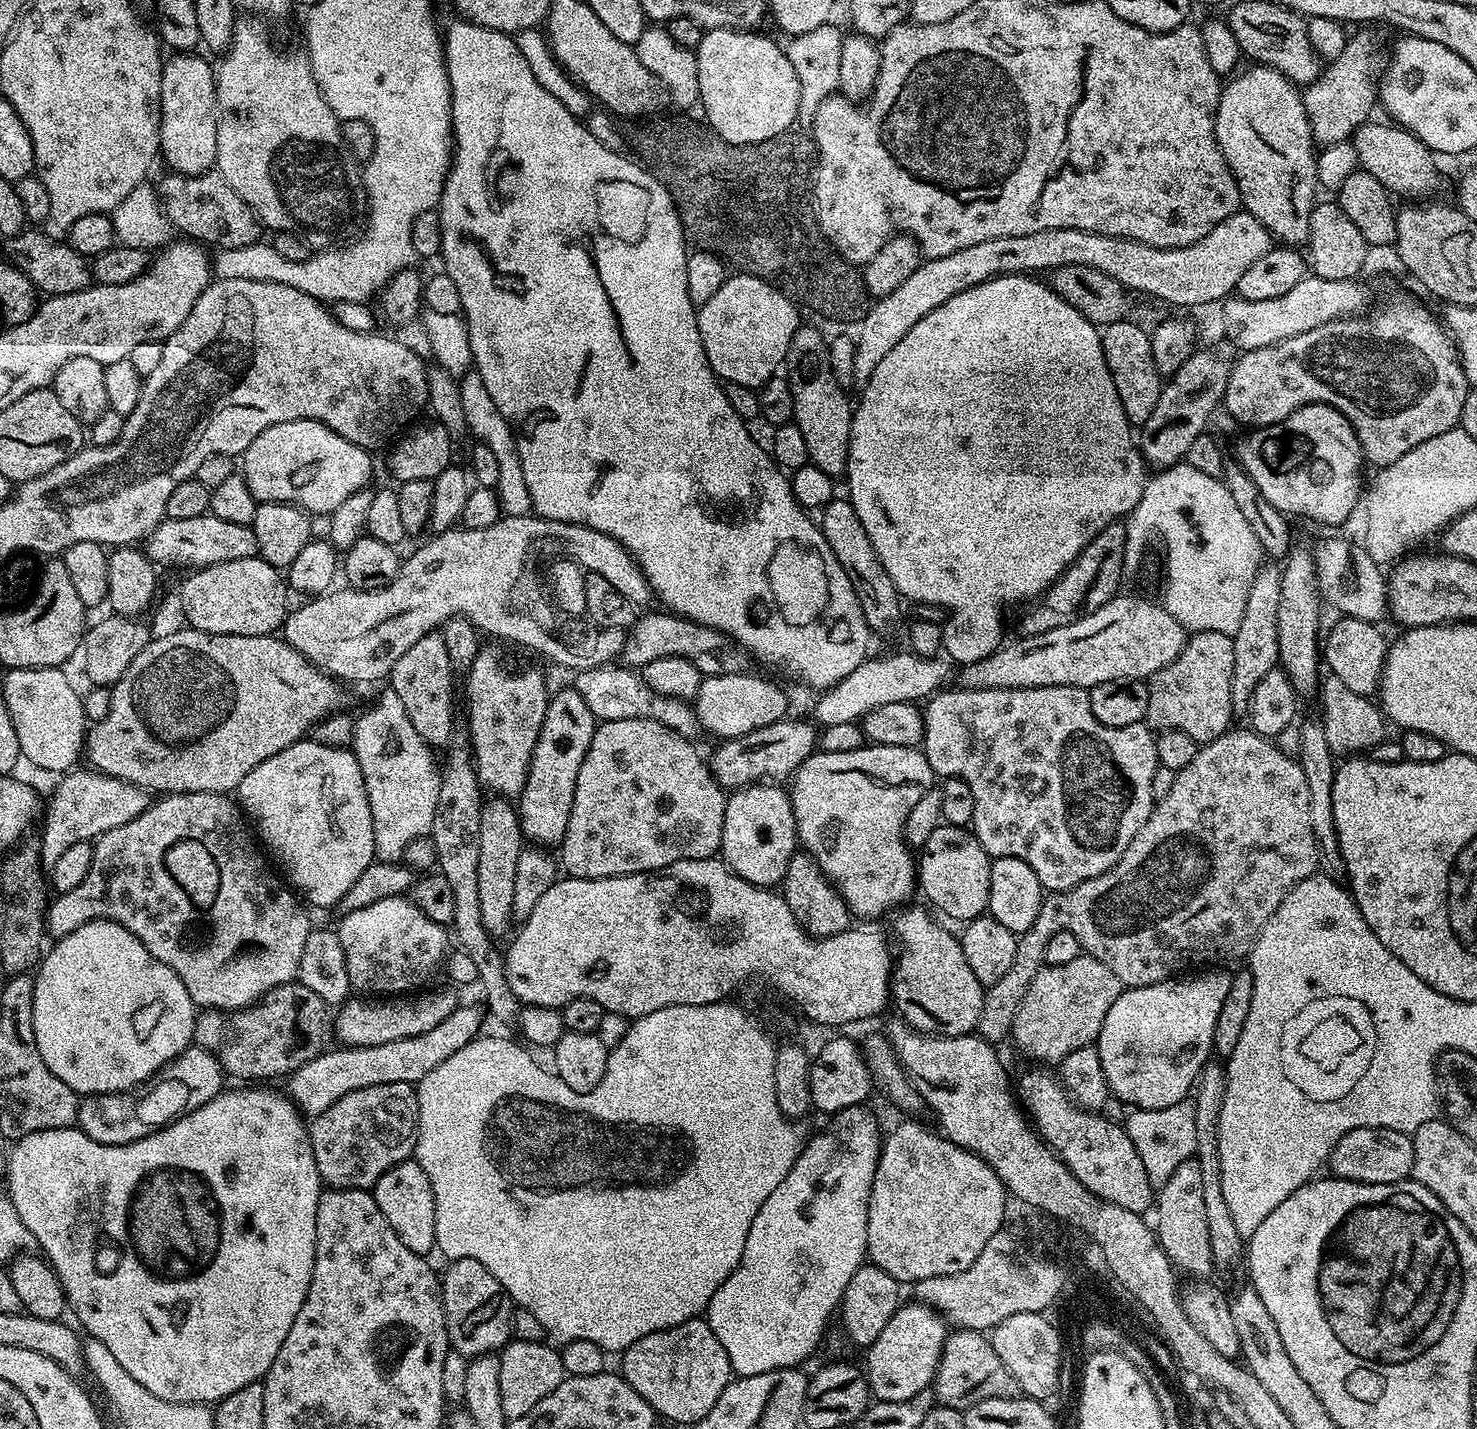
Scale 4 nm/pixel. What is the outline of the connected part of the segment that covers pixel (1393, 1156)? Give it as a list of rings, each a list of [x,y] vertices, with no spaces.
[[[1359,1128],[1350,1130],[1342,1138],[1338,1138],[1338,1146],[1328,1156],[1327,1167],[1332,1168],[1331,1175],[1337,1180],[1353,1180],[1363,1184],[1396,1184],[1399,1180],[1411,1177],[1414,1166],[1414,1146],[1411,1135],[1407,1132],[1395,1132],[1389,1128]]]

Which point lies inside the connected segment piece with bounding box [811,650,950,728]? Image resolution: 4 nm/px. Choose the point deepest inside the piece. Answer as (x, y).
(904, 677)

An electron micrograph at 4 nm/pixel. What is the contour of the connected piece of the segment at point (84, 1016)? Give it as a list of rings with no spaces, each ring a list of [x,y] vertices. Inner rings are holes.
[[[91,920],[78,926],[78,930],[59,937],[53,944],[56,945],[49,950],[48,957],[46,957],[46,952],[34,972],[36,981],[34,986],[34,1042],[38,1046],[38,1054],[42,1054],[42,1062],[50,1066],[50,1074],[62,1078],[62,1082],[66,1082],[66,1086],[70,1086],[70,1090],[74,1090],[77,1096],[83,1098],[111,1092],[131,1092],[132,1089],[139,1088],[145,1080],[151,1080],[161,1068],[166,1067],[174,1058],[181,1056],[193,1043],[198,1005],[190,998],[186,986],[182,986],[182,978],[178,978],[178,974],[174,974],[170,966],[158,962],[158,958],[154,958],[154,954],[150,954],[150,950],[142,946],[139,938],[130,934],[130,930],[126,930],[126,926],[113,920]]]

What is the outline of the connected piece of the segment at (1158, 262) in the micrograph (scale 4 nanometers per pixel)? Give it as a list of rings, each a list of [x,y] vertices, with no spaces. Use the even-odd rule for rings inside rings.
[[[1243,210],[1218,222],[1206,238],[1198,238],[1198,242],[1185,248],[1155,248],[1121,236],[1073,228],[1034,230],[1030,234],[974,242],[974,246],[966,246],[966,250],[954,250],[954,254],[942,258],[925,259],[906,282],[877,299],[865,311],[864,319],[858,325],[860,336],[855,337],[854,381],[860,386],[867,384],[870,374],[878,370],[878,362],[882,362],[882,358],[886,358],[886,354],[890,354],[890,350],[894,350],[894,346],[898,346],[898,342],[902,342],[902,338],[930,314],[930,310],[938,310],[942,302],[950,302],[950,298],[999,276],[1044,274],[1058,266],[1091,266],[1093,270],[1102,270],[1102,274],[1110,274],[1110,278],[1133,293],[1145,292],[1156,300],[1165,300],[1180,308],[1196,308],[1199,304],[1212,304],[1215,300],[1220,302],[1231,297],[1236,291],[1238,278],[1242,278],[1246,269],[1254,266],[1254,262],[1273,246],[1274,238],[1266,226]]]

